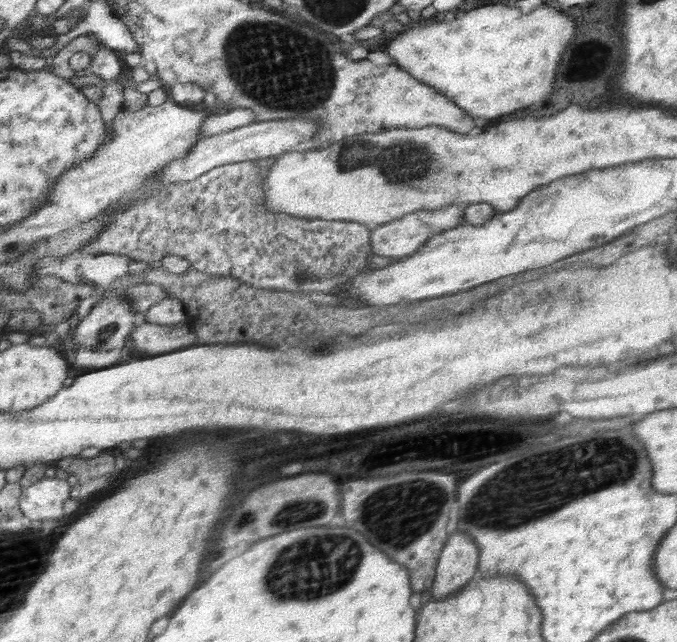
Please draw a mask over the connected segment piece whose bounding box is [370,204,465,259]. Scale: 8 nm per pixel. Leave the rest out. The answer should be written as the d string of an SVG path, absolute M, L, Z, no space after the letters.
M451 204L438 210L422 210L412 212L390 223L376 227L370 235L373 254L378 256L390 256L401 259L404 256L413 255L420 247L424 247L433 236L442 234L450 228L456 228L464 220L465 209L463 206Z

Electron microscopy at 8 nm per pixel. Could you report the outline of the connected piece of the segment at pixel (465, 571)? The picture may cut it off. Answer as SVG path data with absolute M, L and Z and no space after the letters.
M455 530L438 564L437 578L432 587L432 598L444 600L470 582L476 572L479 545L472 536Z

